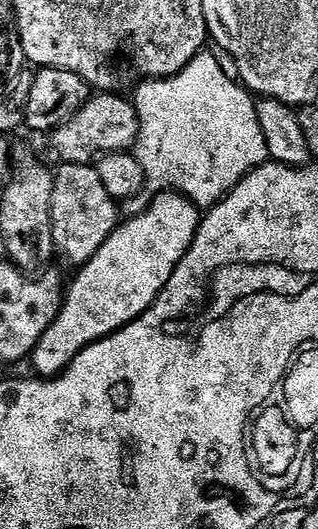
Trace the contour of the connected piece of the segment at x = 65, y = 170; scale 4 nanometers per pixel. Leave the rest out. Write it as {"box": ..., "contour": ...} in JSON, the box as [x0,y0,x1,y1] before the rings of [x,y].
{"box":[51,162,119,269],"contour":[[[62,162],[61,168],[53,171],[53,192],[51,193],[51,227],[53,229],[54,248],[69,263],[74,263],[74,268],[80,269],[89,263],[96,255],[96,251],[111,237],[119,224],[117,217],[118,200],[107,193],[103,181],[99,181],[96,166],[88,163]]]}

